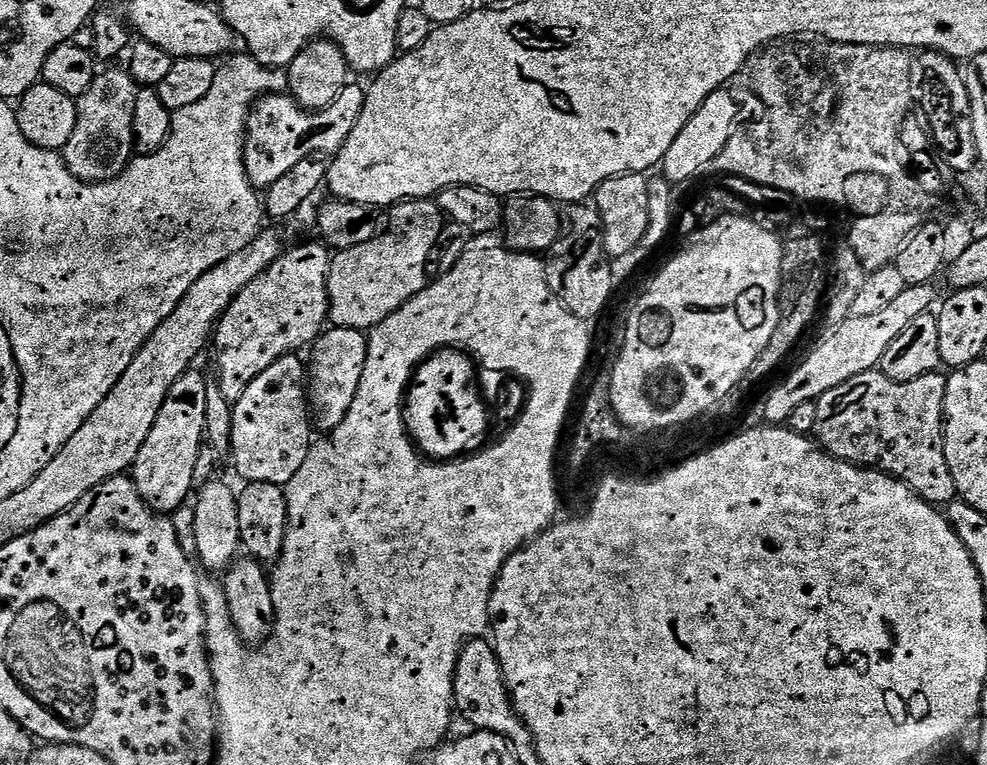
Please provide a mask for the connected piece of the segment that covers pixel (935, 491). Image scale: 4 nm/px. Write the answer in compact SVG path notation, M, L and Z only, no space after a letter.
M873 370L858 374L858 378L850 378L850 382L842 382L842 386L834 386L834 390L822 394L816 401L818 422L815 439L825 452L838 460L845 460L847 464L878 466L879 471L910 485L928 504L951 504L957 499L958 493L944 449L944 399L948 376L940 375L939 371L934 371L910 382L898 382L882 371Z

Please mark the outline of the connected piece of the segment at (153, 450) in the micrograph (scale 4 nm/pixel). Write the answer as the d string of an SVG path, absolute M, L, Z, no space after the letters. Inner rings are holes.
M188 371L182 378L178 378L178 382L174 382L166 402L162 402L162 410L154 422L154 430L150 430L150 438L146 438L142 450L138 452L138 458L130 469L130 475L132 481L136 484L138 494L142 494L144 501L157 514L173 514L172 512L178 511L187 502L188 495L190 495L190 500L194 492L194 470L198 466L200 449L205 447L206 444L207 386L209 384L209 381L204 378L203 374L196 371Z

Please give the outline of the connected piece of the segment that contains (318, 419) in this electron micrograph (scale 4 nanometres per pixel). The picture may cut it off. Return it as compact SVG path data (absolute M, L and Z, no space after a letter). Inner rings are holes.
M329 327L321 332L316 343L311 345L312 361L306 364L308 373L308 402L314 424L321 433L333 432L350 414L358 386L362 382L362 370L366 366L368 338L358 328Z

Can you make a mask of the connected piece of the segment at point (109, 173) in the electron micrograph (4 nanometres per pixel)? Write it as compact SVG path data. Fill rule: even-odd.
M123 67L101 71L90 82L90 90L76 100L76 125L62 155L70 174L88 184L112 180L134 159L134 102L141 85Z

